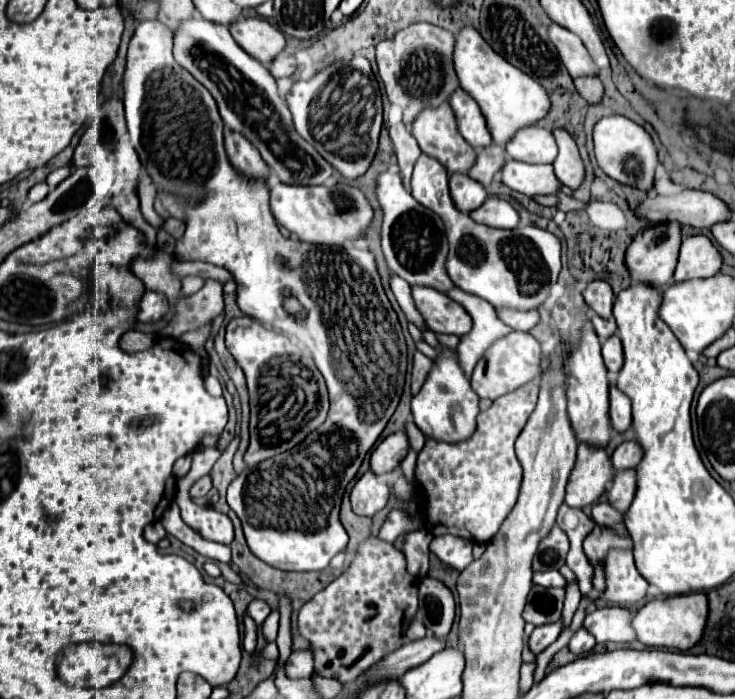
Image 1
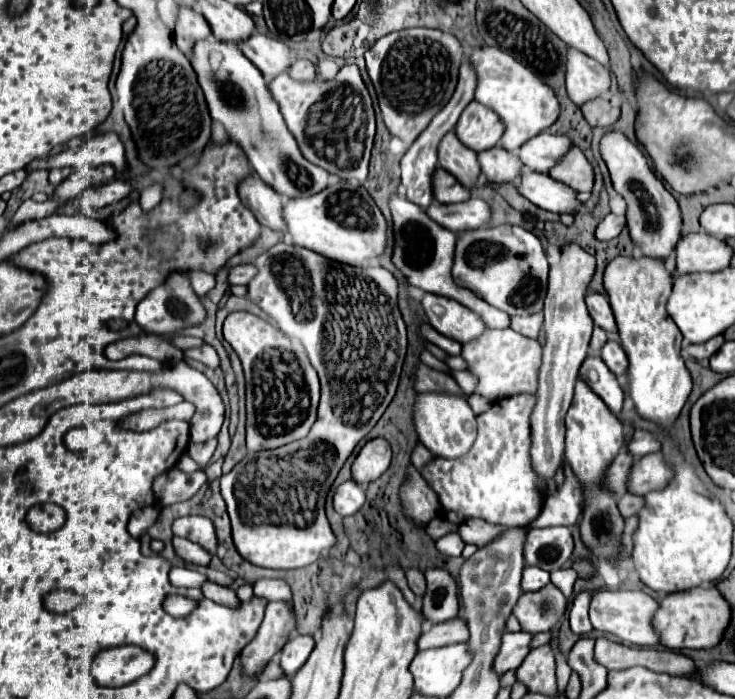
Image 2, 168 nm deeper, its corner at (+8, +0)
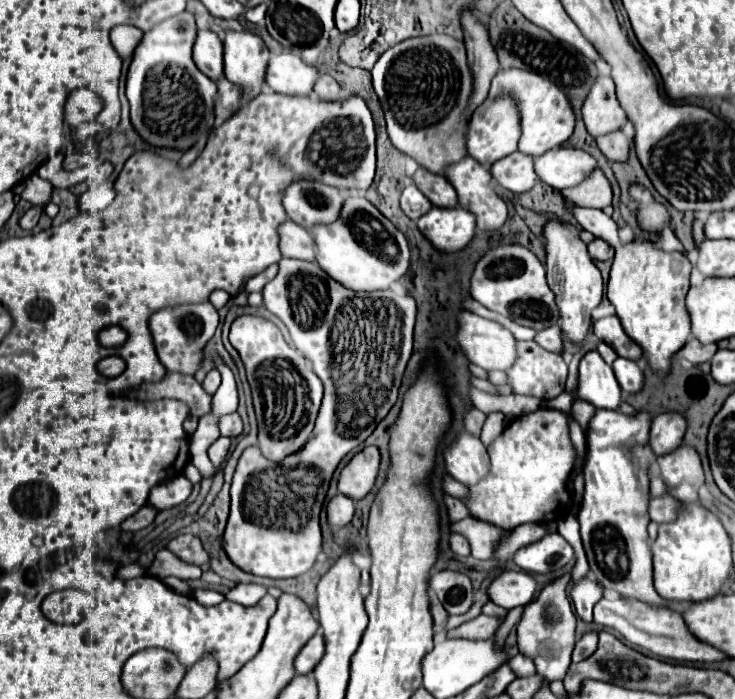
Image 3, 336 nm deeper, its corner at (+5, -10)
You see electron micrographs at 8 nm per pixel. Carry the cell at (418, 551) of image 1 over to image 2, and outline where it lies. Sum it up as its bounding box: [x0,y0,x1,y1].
[407,570,427,598]

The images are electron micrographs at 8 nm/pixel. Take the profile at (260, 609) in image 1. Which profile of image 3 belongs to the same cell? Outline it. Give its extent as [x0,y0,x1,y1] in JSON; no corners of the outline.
[226,584,266,606]

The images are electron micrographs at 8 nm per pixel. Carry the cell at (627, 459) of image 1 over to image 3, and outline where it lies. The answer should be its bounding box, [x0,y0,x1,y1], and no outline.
[650,412,686,456]

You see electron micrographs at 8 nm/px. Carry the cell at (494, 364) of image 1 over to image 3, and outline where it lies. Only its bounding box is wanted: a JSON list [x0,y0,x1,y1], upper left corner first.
[506,340,568,400]

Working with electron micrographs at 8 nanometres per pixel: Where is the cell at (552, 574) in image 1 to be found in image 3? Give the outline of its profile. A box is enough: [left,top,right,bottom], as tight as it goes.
[488,572,538,610]

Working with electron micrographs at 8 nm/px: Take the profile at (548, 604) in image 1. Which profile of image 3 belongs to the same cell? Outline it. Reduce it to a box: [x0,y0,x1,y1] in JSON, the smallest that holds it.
[516,574,576,680]

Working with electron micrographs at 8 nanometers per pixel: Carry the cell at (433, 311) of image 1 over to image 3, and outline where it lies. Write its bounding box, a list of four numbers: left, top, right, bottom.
[456,312,516,370]

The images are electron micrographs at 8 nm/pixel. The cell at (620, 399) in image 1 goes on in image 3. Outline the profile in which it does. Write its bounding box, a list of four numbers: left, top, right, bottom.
[548,350,622,412]

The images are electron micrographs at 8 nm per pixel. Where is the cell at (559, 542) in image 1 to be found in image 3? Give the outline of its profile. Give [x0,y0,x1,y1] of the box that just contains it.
[514,534,574,574]

